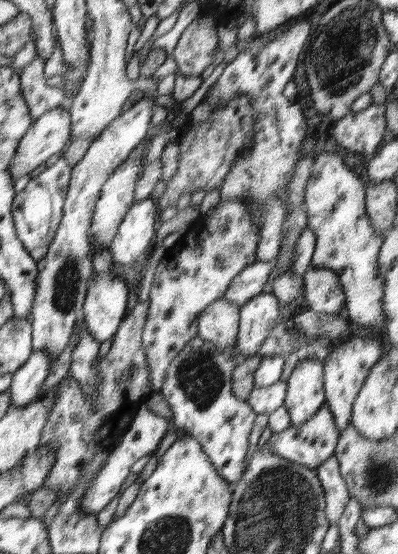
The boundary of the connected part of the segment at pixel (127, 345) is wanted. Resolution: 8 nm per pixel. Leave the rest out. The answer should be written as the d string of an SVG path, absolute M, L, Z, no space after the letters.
M137 303L119 325L119 330L111 342L111 350L100 359L100 379L92 399L82 392L82 387L72 377L66 375L57 386L56 399L47 417L39 446L51 447L56 461L54 468L46 478L47 486L59 490L57 499L77 482L81 470L85 468L97 452L111 454L121 442L121 437L128 431L138 408L145 405L151 392L149 369L143 348L143 327L147 320L149 303Z

